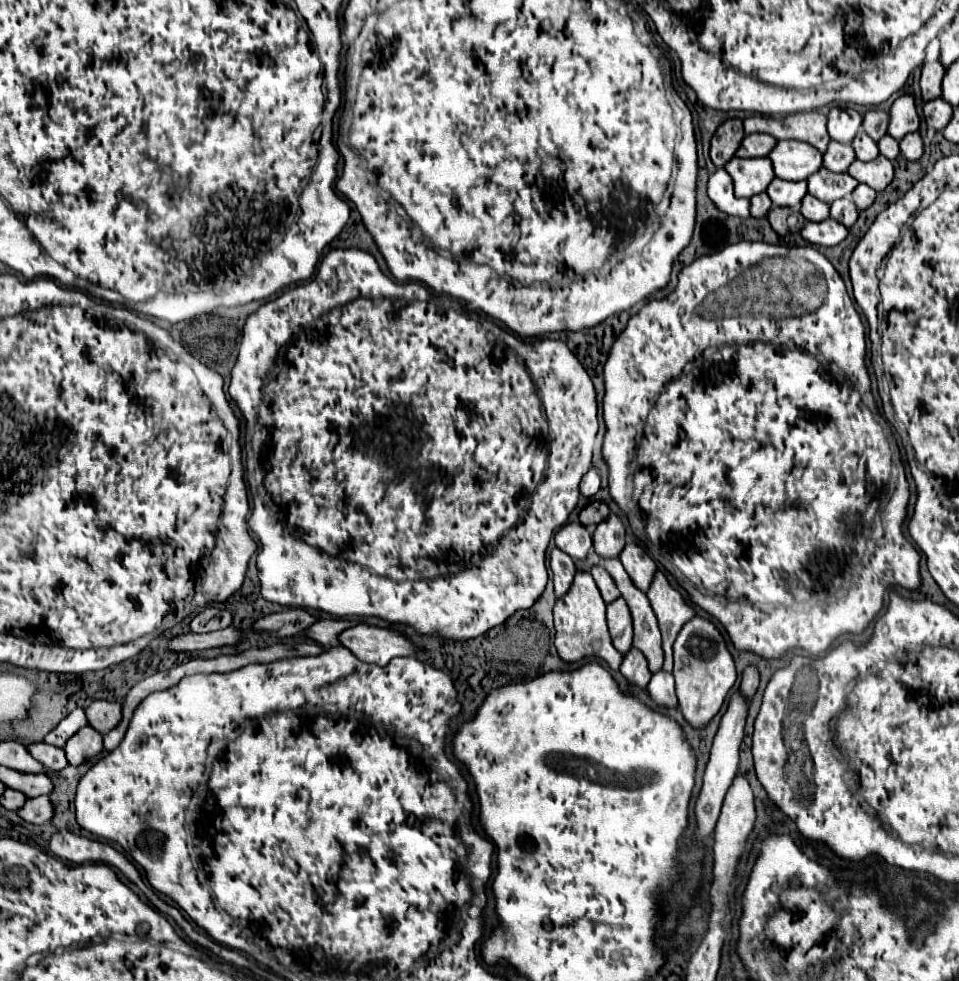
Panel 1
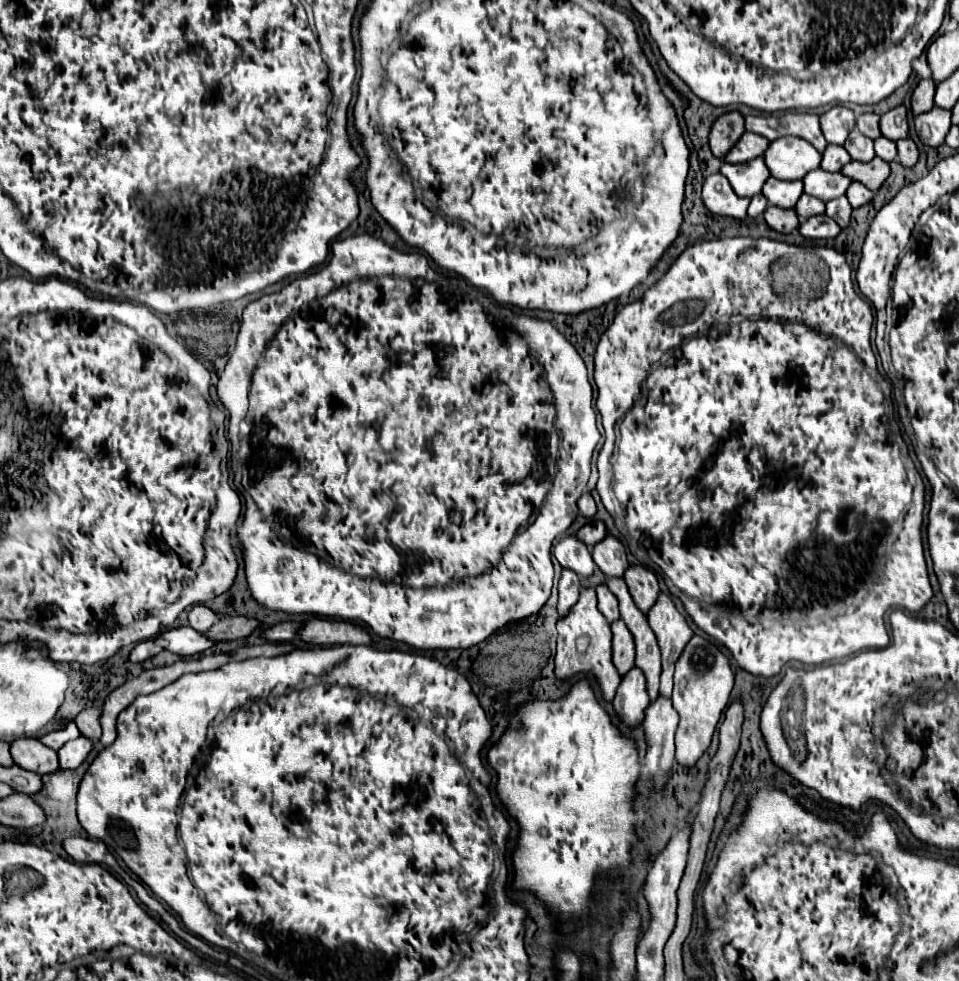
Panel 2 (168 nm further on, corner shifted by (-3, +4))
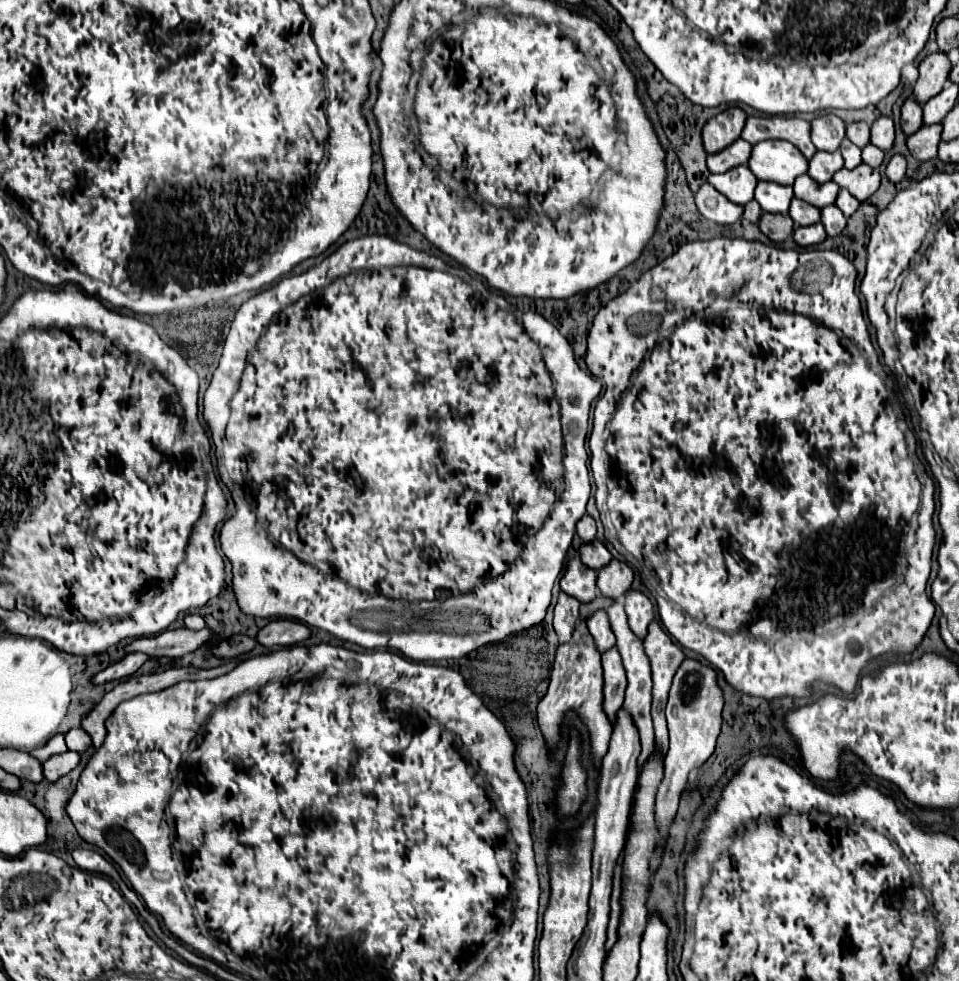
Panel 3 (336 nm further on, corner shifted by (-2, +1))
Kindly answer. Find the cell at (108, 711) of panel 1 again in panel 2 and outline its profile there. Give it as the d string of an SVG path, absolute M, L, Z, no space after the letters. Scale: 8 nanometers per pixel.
M89 707L89 709L83 709L77 717L75 717L75 723L81 731L81 735L93 739L93 741L99 741L99 733L101 733L101 725L99 725L99 715L103 713L101 707Z

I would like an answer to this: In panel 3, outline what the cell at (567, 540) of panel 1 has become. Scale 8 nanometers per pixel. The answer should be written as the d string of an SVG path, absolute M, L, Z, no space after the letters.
M578 558L570 560L562 580L560 580L560 590L564 594L574 596L580 604L592 602L596 598L596 572L582 566Z

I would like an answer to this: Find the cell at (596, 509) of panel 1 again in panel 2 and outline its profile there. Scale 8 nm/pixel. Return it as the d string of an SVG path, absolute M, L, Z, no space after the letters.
M591 521L591 523L583 525L583 527L577 531L577 537L579 537L585 545L589 545L589 547L593 547L593 545L595 545L597 541L601 541L605 535L607 535L607 529L605 529L605 523L603 523L603 521Z

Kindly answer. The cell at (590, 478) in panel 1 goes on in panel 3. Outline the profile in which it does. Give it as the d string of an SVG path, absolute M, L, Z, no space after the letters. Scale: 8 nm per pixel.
M584 516L580 522L578 522L578 536L582 538L584 544L590 544L592 540L596 540L596 524L590 516Z

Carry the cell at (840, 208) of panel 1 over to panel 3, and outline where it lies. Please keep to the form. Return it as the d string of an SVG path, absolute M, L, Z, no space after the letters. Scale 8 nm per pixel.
M830 204L830 206L820 210L820 222L824 224L828 236L838 236L844 230L844 226L846 226L844 214L834 204Z

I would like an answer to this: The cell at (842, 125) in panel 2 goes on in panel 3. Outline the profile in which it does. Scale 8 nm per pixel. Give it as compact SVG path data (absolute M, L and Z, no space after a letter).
M824 114L818 116L810 122L810 136L812 142L816 146L816 150L824 150L824 152L836 152L842 138L846 136L846 126L844 122L834 116L834 114Z

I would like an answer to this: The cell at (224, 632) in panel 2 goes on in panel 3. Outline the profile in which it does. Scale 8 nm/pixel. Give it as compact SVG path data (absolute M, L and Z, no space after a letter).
M176 628L176 630L166 630L150 638L136 638L124 650L128 654L144 652L150 658L164 658L164 656L182 658L184 654L194 652L196 648L204 646L210 640L212 640L212 632L208 628L202 628L198 632L188 630L188 628Z

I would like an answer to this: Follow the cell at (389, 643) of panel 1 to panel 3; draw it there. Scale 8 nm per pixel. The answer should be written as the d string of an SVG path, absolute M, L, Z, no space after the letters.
M272 620L264 628L258 630L256 642L266 646L266 648L282 648L282 646L292 646L300 644L310 636L308 628L300 622L294 620Z

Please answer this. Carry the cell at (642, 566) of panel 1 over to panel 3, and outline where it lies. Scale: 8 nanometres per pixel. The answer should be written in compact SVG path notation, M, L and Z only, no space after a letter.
M628 592L624 600L624 610L630 630L638 638L644 638L648 634L648 624L654 620L654 606L650 598L644 596L642 592Z

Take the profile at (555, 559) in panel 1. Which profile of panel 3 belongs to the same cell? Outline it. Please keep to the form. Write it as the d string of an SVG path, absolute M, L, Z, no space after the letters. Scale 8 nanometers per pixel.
M560 594L556 606L554 606L554 630L558 634L560 644L570 642L572 632L574 632L574 624L578 620L578 608L580 602L576 602L576 598L568 596L568 594Z

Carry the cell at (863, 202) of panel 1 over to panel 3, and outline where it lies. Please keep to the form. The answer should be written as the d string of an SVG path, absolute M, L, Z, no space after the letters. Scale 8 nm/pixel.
M840 190L838 192L838 198L836 198L836 206L842 210L842 214L848 218L848 216L852 216L856 210L858 210L858 206L860 206L860 202L852 196L852 194L848 194L846 190Z

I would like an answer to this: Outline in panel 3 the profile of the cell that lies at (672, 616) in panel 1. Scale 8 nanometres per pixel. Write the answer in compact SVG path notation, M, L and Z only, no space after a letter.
M654 620L650 624L648 636L644 638L644 652L650 660L652 670L652 720L654 720L654 736L658 746L662 746L662 756L668 750L668 730L666 730L666 700L672 684L672 676L684 660L682 648L662 630L662 626Z

